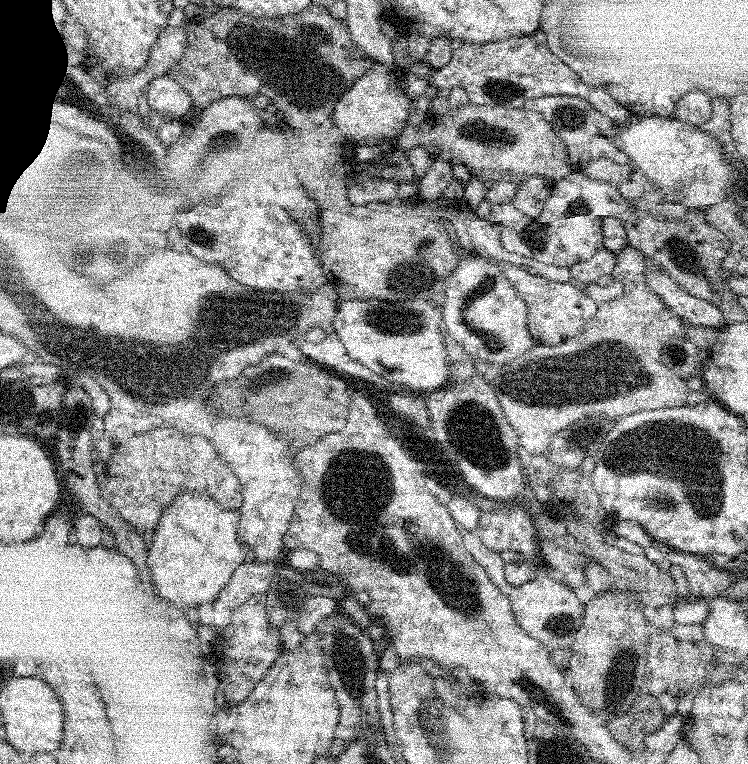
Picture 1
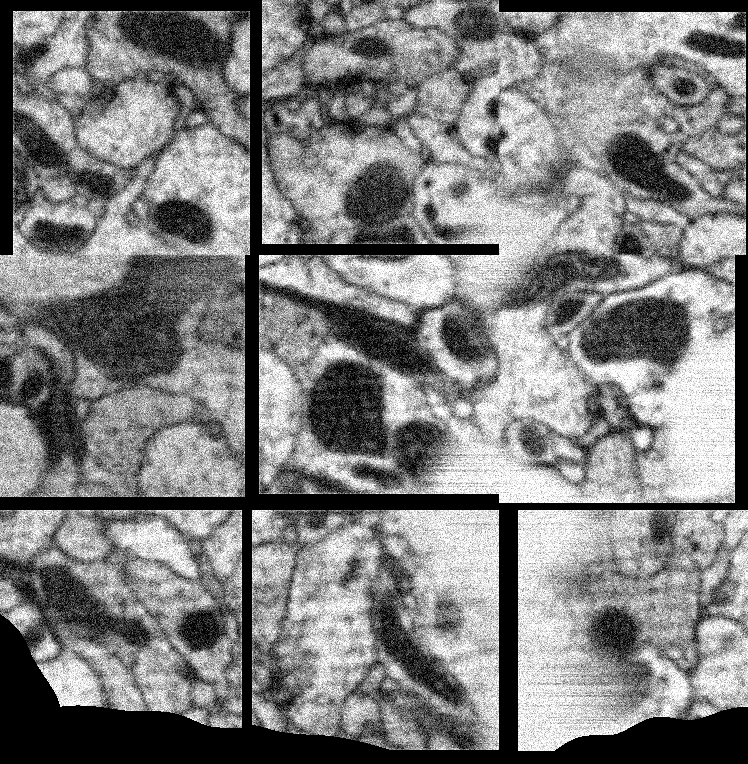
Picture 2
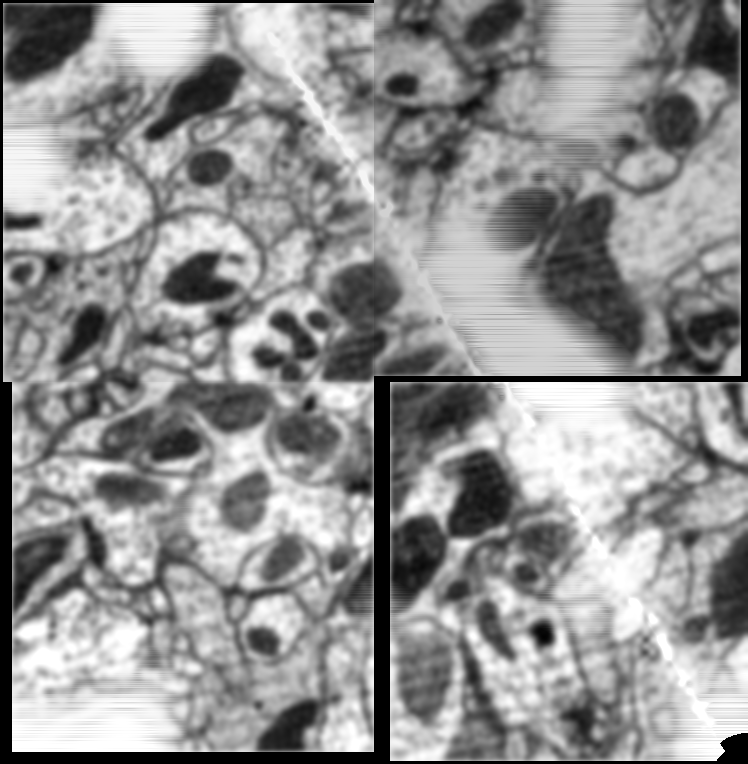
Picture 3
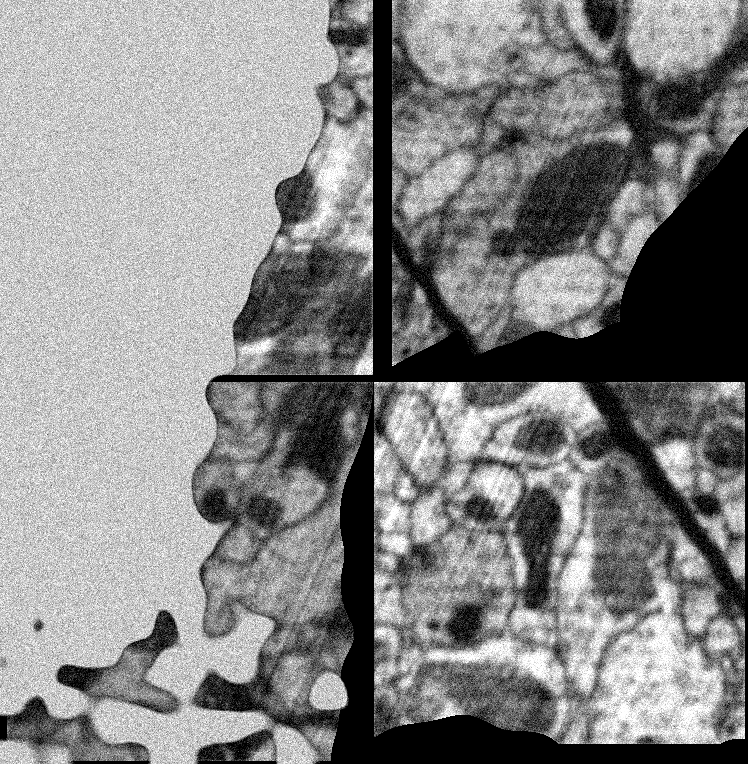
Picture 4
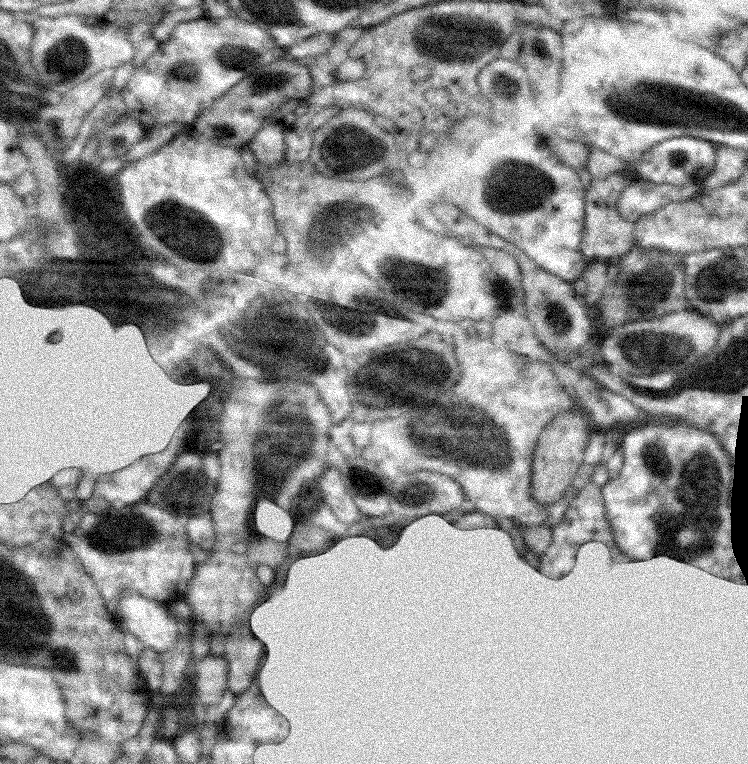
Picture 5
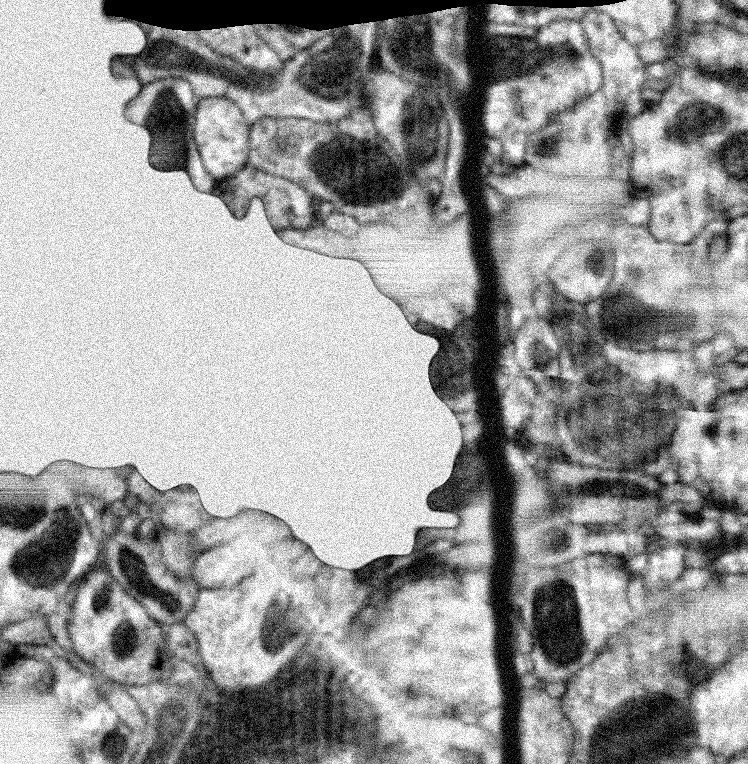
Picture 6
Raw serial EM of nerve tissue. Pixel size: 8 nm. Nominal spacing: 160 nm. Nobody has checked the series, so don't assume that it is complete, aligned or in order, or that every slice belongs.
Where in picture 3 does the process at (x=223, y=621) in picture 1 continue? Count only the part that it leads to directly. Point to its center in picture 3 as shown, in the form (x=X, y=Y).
(x=589, y=574)

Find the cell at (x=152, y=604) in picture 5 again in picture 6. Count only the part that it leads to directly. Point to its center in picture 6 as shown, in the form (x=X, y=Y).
(x=666, y=566)

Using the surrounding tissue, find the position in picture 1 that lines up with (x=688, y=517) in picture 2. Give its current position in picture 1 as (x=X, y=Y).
(x=660, y=640)

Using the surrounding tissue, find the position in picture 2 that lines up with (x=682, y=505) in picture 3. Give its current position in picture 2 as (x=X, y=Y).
(x=127, y=516)

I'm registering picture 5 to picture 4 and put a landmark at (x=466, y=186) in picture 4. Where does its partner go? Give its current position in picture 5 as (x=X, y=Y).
(x=93, y=607)

